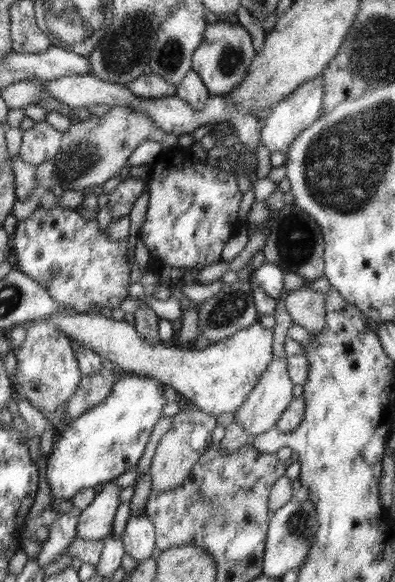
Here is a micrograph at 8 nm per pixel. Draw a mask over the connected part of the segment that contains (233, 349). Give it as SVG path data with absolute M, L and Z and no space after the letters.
M54 312L45 319L57 325L70 341L94 350L102 359L114 363L124 372L152 377L169 385L182 396L185 403L189 402L210 415L235 413L249 399L250 392L259 383L274 358L273 330L262 326L259 321L222 341L211 343L205 349L196 349L193 346L147 342L136 331L134 324L125 319L106 318L102 314Z

